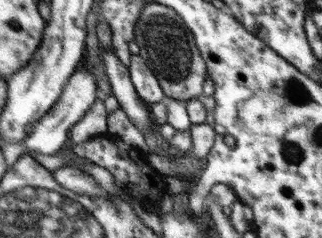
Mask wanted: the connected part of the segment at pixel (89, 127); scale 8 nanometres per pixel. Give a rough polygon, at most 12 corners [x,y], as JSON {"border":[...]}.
{"border":[[99,86],[97,99],[70,131],[73,146],[108,132],[104,100]]}

